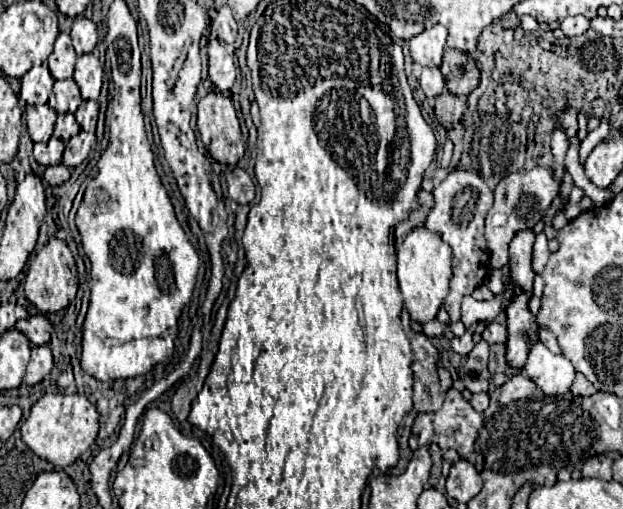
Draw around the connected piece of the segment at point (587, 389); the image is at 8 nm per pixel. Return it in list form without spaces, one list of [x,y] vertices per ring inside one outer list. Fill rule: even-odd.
[[[577,372],[575,380],[573,380],[573,386],[571,386],[571,392],[573,392],[573,396],[593,396],[597,390],[583,374]]]

